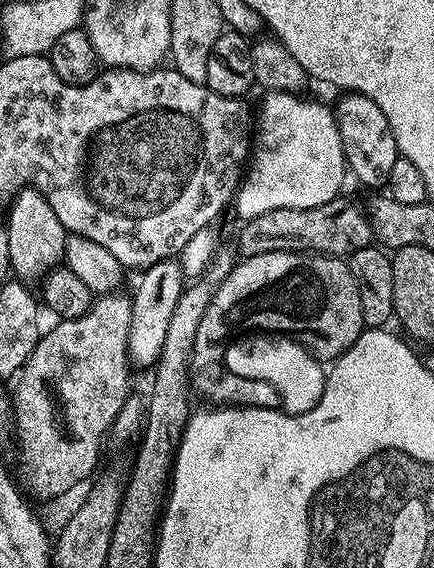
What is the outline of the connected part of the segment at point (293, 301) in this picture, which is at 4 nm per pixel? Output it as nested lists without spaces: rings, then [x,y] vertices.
[[[262,253],[252,257],[243,257],[239,262],[232,264],[231,270],[225,275],[220,284],[223,289],[216,286],[216,293],[239,293],[243,297],[243,305],[251,305],[251,331],[266,331],[268,334],[294,335],[305,342],[307,349],[320,362],[331,363],[335,358],[340,357],[345,350],[353,347],[353,343],[362,335],[364,331],[363,316],[361,315],[361,297],[359,295],[359,285],[355,281],[355,276],[349,271],[346,260],[339,255],[328,255],[326,253]]]

